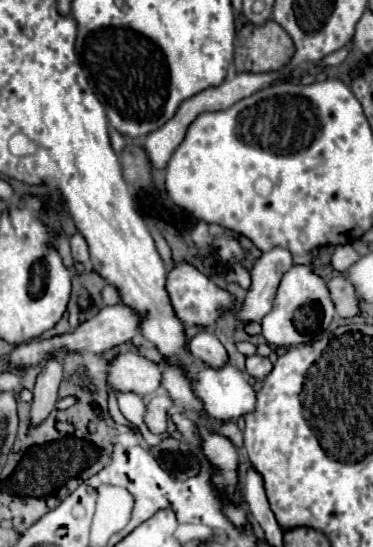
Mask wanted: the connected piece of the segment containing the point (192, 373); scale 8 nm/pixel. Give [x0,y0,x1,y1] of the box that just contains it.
[186,361,256,421]

